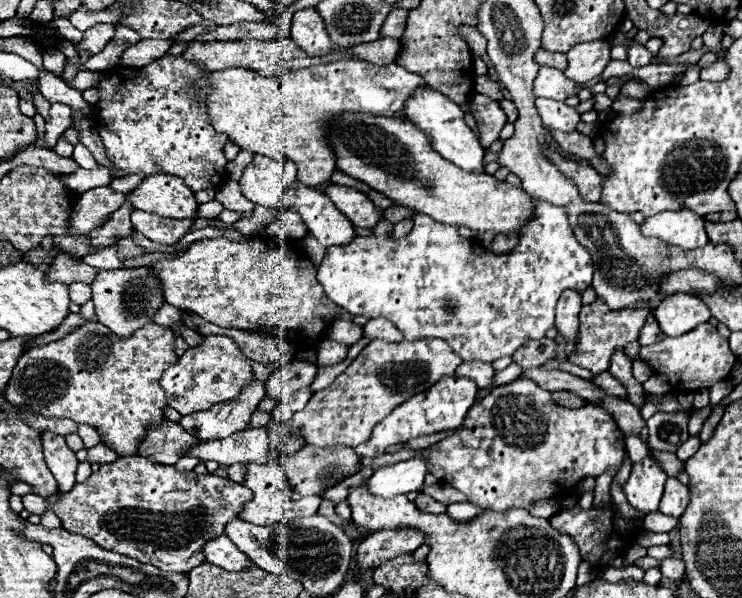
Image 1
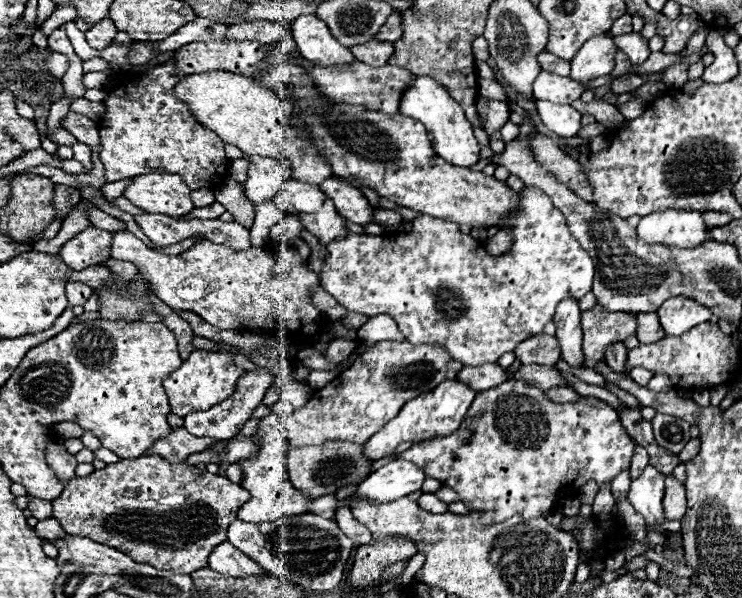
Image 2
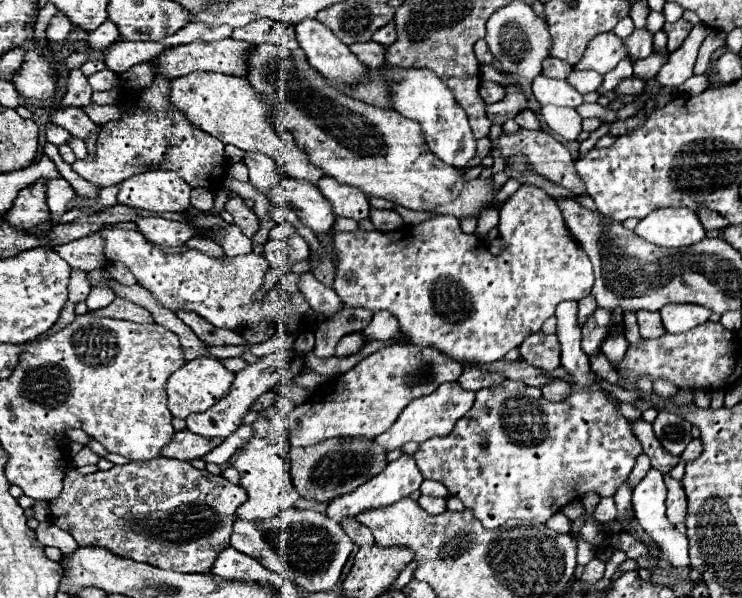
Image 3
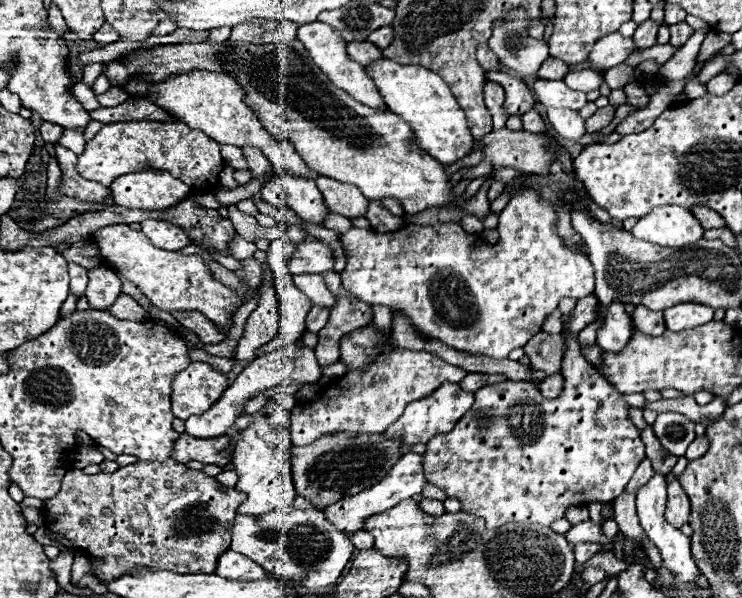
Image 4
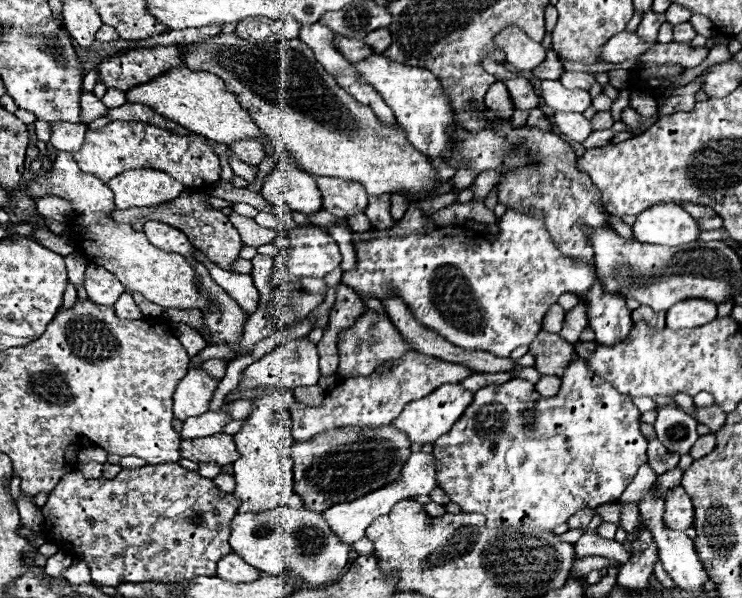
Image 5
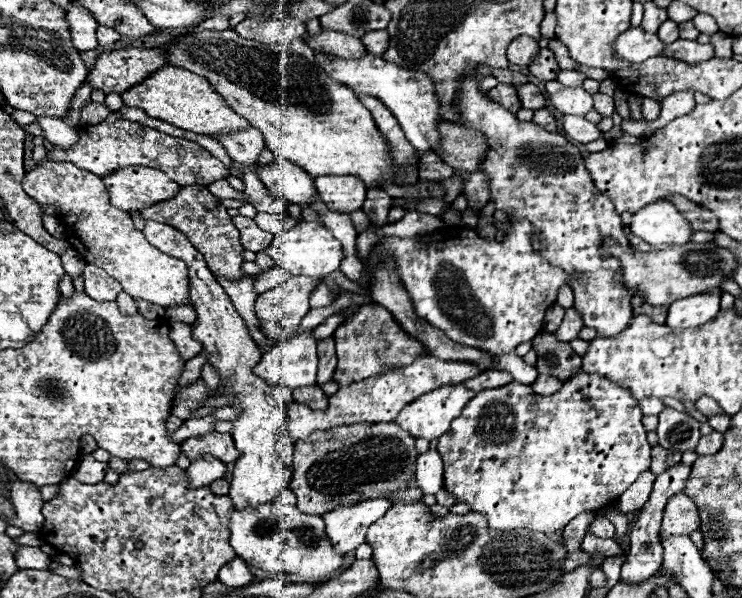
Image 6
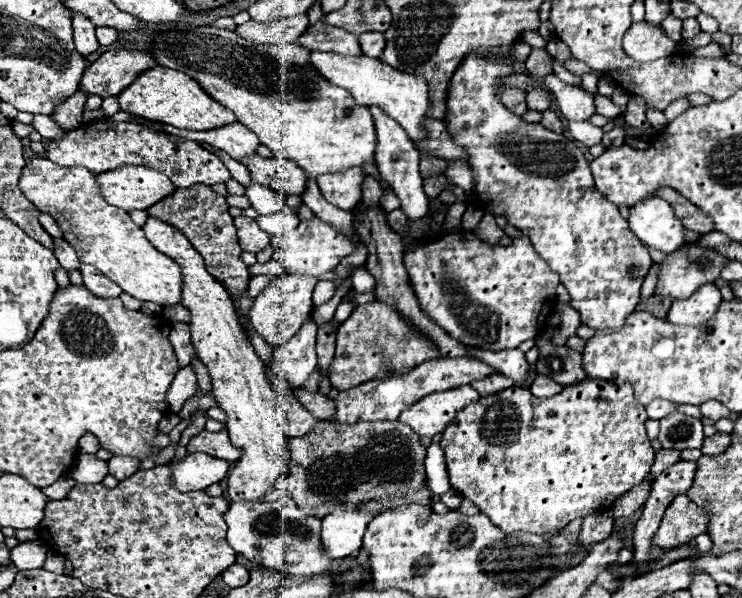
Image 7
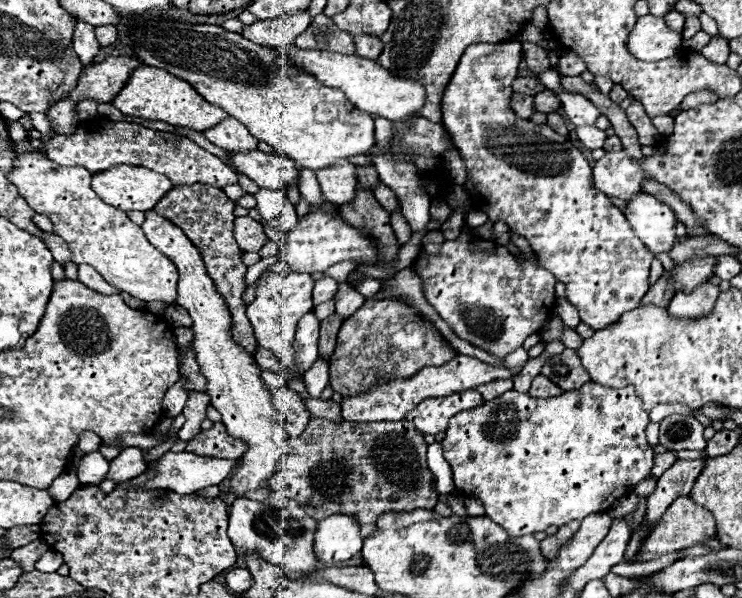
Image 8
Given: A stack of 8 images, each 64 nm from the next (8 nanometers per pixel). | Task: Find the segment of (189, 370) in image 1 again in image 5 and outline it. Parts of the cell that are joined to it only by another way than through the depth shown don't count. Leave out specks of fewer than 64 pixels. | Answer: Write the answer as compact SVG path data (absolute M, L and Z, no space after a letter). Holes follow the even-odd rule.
M202 368L188 370L174 392L174 416L178 420L186 420L190 416L204 414L216 386L218 384Z

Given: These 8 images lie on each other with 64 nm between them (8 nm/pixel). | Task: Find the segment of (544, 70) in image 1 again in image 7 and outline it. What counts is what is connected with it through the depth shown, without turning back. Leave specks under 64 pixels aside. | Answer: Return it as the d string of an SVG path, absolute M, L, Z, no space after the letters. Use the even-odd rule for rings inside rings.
M556 74L552 78L544 78L544 86L554 96L556 106L560 108L564 118L568 118L568 120L588 120L592 114L596 114L592 94L584 92L582 88L564 84Z

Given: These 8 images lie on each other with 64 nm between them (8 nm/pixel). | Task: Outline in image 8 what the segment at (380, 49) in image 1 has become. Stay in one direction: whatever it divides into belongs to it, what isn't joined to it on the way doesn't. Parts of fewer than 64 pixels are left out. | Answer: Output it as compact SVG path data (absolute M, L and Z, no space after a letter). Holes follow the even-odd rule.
M318 14L314 22L308 26L308 30L300 34L294 44L302 50L328 50L328 52L340 52L348 56L354 54L352 36L348 32L338 30L334 20L324 14Z

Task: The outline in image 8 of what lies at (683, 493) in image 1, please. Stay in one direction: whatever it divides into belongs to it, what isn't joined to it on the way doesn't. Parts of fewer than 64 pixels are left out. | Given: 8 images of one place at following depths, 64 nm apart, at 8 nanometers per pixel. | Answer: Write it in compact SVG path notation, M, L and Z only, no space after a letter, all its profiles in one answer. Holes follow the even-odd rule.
M684 496L684 498L678 498L664 512L664 516L660 516L660 522L656 522L656 526L652 526L652 530L644 538L632 562L650 562L664 554L672 554L672 552L692 548L692 546L702 546L706 540L712 540L712 538L716 538L716 522L712 514L706 508L698 506L690 496Z

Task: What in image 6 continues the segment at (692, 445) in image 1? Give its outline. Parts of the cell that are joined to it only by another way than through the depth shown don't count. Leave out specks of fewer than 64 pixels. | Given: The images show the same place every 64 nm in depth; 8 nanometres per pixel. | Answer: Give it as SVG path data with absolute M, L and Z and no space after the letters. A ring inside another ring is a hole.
M712 432L708 436L702 436L698 446L696 446L696 452L700 456L708 456L708 454L716 454L716 450L720 450L720 446L724 444L722 440L722 434L720 432Z

